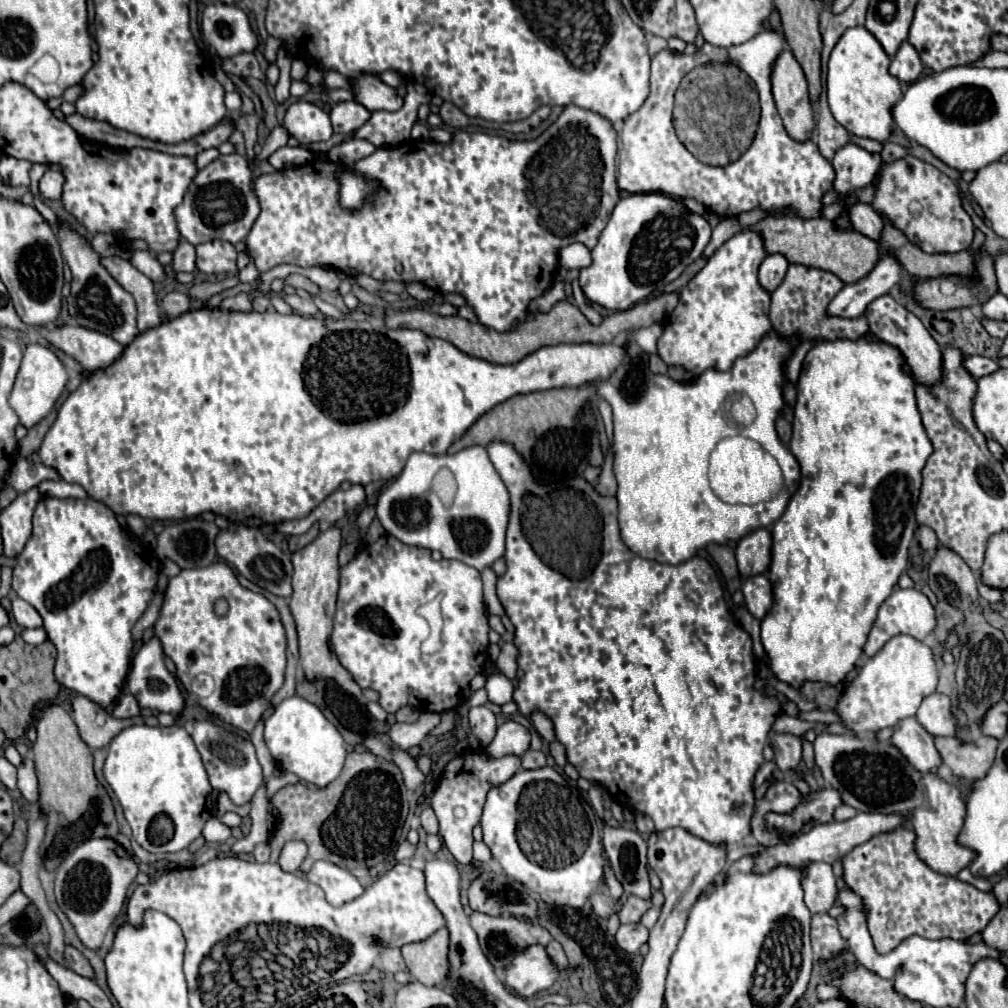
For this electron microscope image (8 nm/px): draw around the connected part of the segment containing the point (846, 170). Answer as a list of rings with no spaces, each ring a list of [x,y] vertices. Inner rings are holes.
[[[845,144],[841,150],[837,150],[831,164],[835,170],[835,180],[831,190],[837,192],[839,202],[843,204],[843,210],[835,220],[835,228],[843,230],[843,228],[851,228],[851,224],[847,224],[847,208],[859,202],[853,190],[861,190],[867,184],[871,184],[883,160],[879,154],[871,154],[855,144]]]

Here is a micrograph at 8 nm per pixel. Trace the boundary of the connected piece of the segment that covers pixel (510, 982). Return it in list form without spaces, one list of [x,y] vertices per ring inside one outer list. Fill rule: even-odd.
[[[531,946],[527,952],[515,956],[513,964],[505,970],[505,982],[517,994],[529,998],[541,990],[551,988],[557,978],[559,970],[551,964],[543,946]]]

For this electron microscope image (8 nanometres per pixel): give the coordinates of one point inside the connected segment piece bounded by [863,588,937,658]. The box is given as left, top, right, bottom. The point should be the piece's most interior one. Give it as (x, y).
(909, 612)

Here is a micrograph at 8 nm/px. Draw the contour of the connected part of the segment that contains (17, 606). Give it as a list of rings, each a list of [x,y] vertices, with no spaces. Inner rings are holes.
[[[13,596],[11,598],[11,610],[13,610],[13,616],[15,616],[15,622],[23,628],[37,628],[37,626],[43,626],[41,622],[41,616],[37,614],[37,610],[27,604],[25,600],[21,600],[19,596]]]

